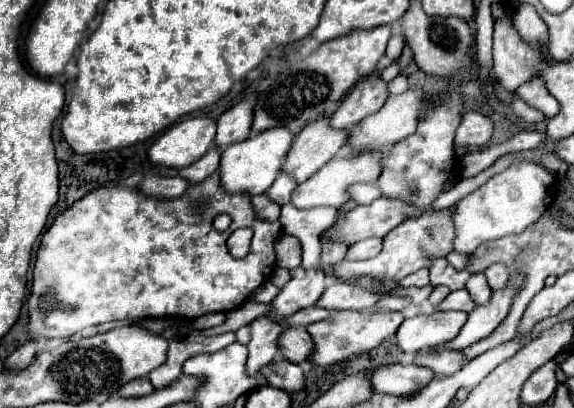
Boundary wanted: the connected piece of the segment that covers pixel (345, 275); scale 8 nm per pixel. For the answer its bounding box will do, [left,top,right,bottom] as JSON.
[337,209,453,281]

